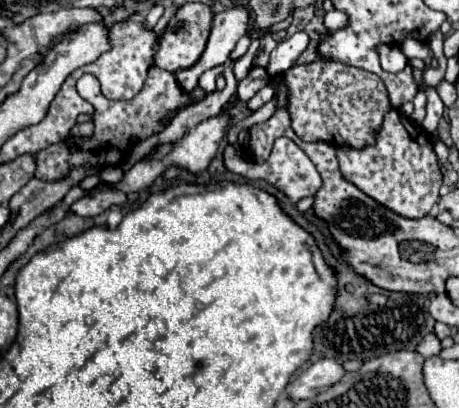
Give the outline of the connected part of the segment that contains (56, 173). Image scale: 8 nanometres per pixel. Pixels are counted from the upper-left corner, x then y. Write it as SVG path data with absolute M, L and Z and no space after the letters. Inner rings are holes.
M152 65L152 69L148 71L148 79L146 79L142 91L130 101L106 99L100 93L100 83L94 75L82 75L78 79L76 87L78 87L80 97L84 97L96 109L96 113L94 113L96 129L90 137L70 137L66 141L50 145L48 149L38 151L36 153L36 173L34 173L36 179L42 179L42 181L66 179L70 175L70 169L78 167L78 165L90 165L96 169L108 167L108 165L120 165L126 151L134 143L138 143L138 141L142 141L154 133L160 133L166 127L164 117L170 111L180 111L188 105L194 105L194 99L190 97L190 93L186 93L178 85L176 75L170 71L164 71L156 65Z

